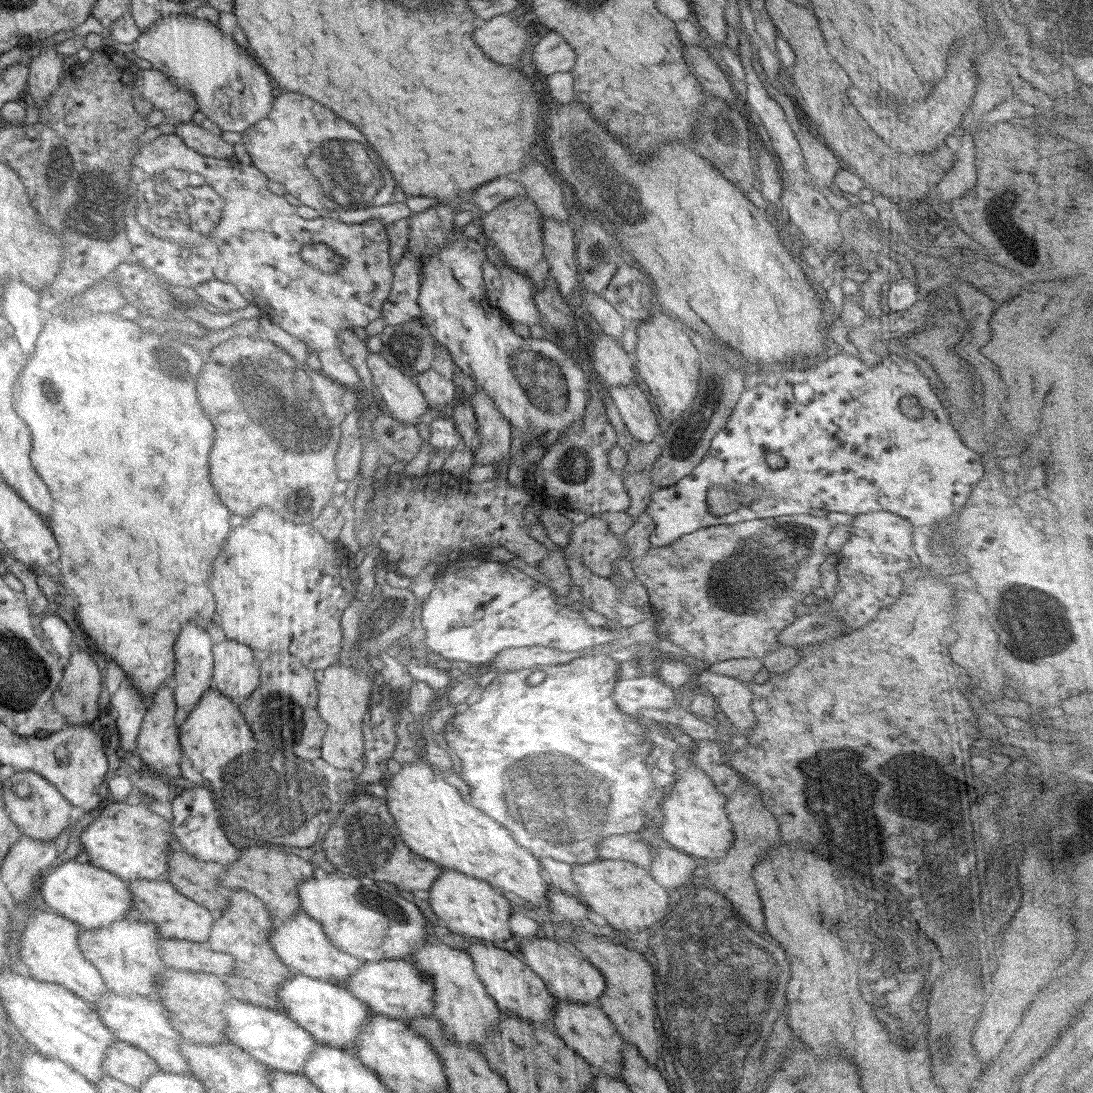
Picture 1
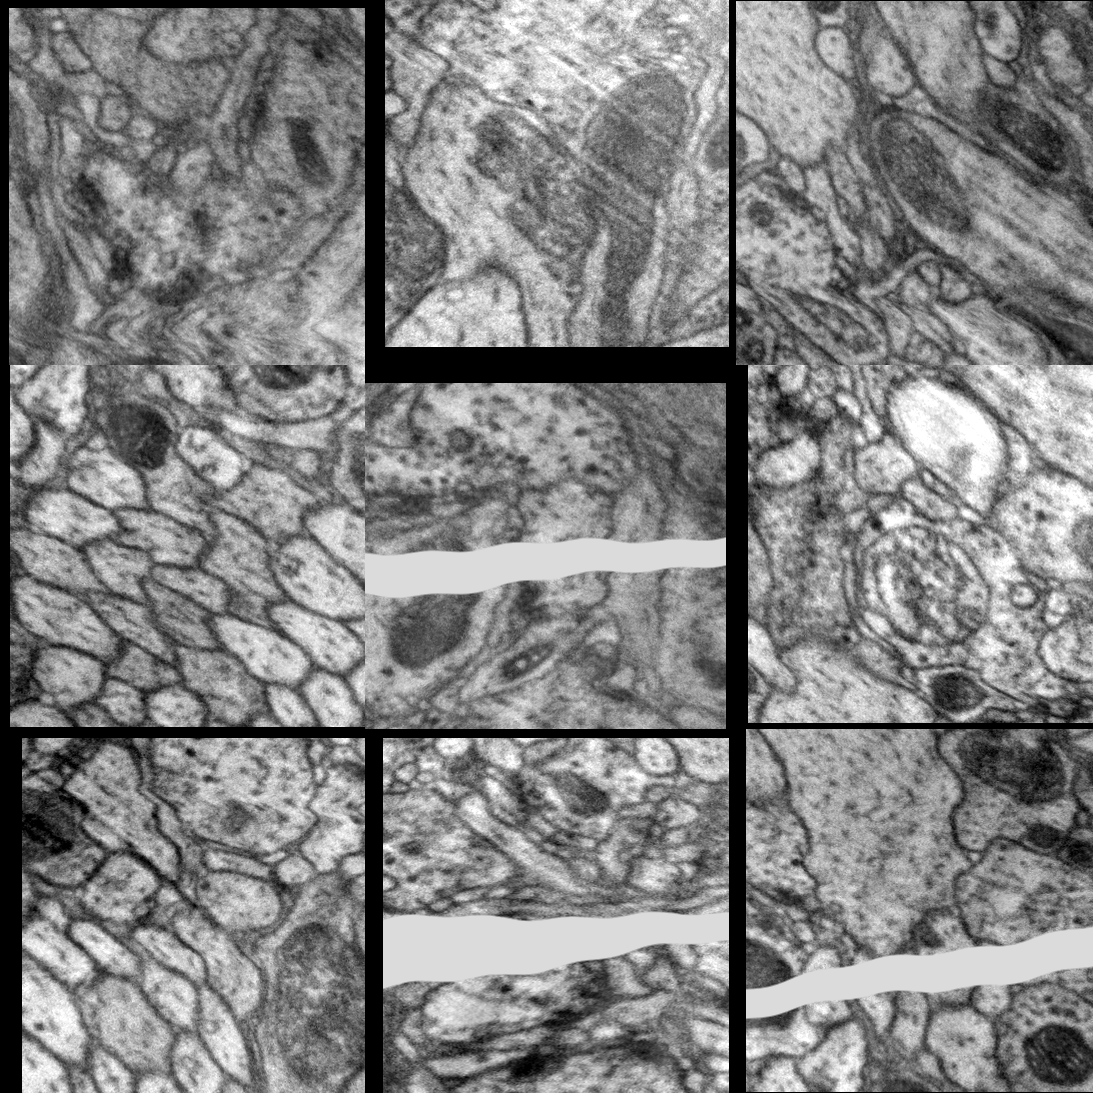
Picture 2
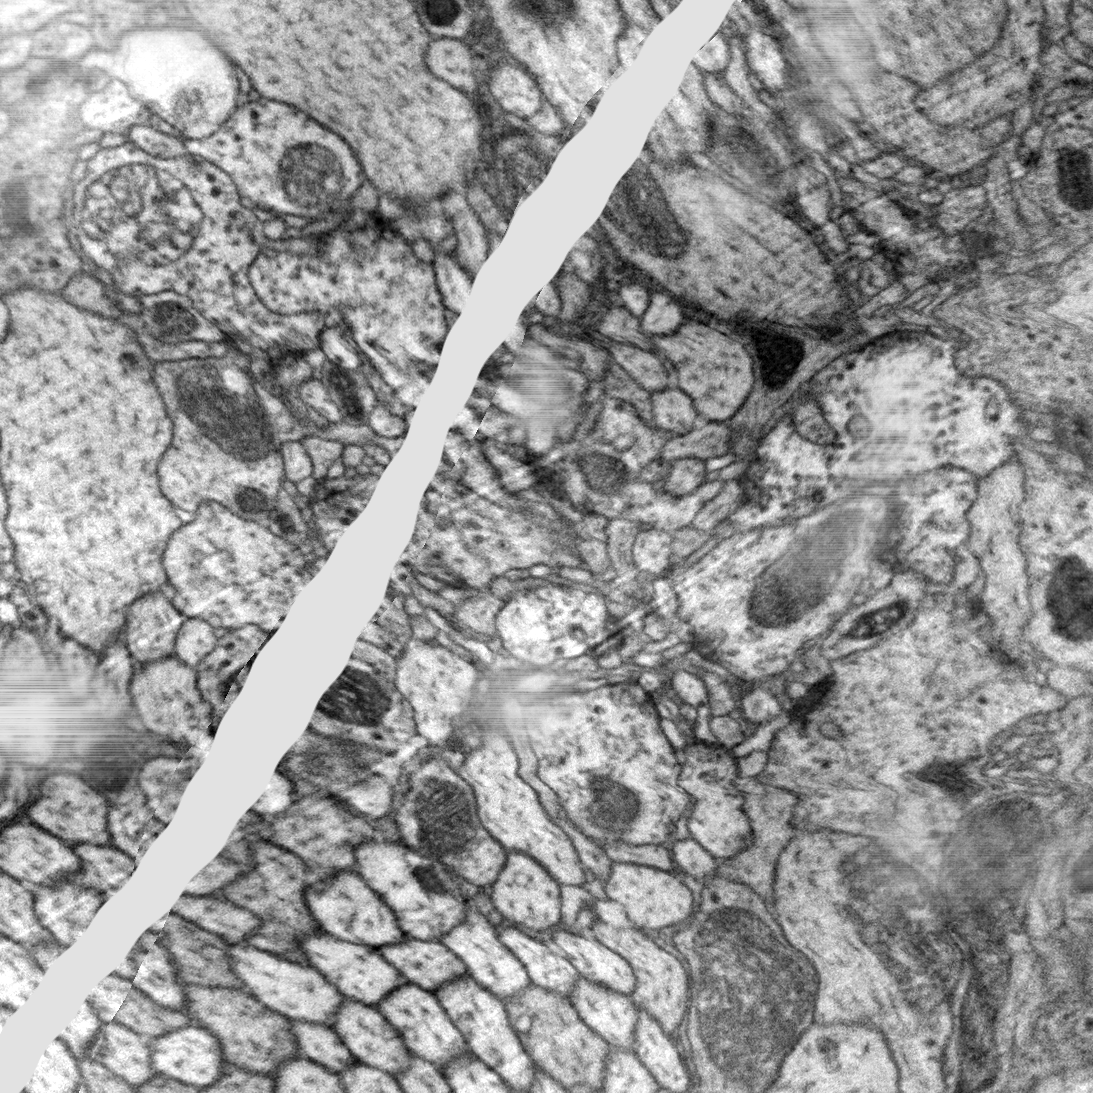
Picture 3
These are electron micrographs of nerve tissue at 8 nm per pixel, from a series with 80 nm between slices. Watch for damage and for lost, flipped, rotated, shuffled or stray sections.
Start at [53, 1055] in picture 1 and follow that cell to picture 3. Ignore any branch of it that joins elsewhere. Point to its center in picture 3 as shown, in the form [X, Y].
[3, 971]

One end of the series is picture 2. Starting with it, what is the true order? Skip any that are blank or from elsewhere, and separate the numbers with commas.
2, 3, 1

